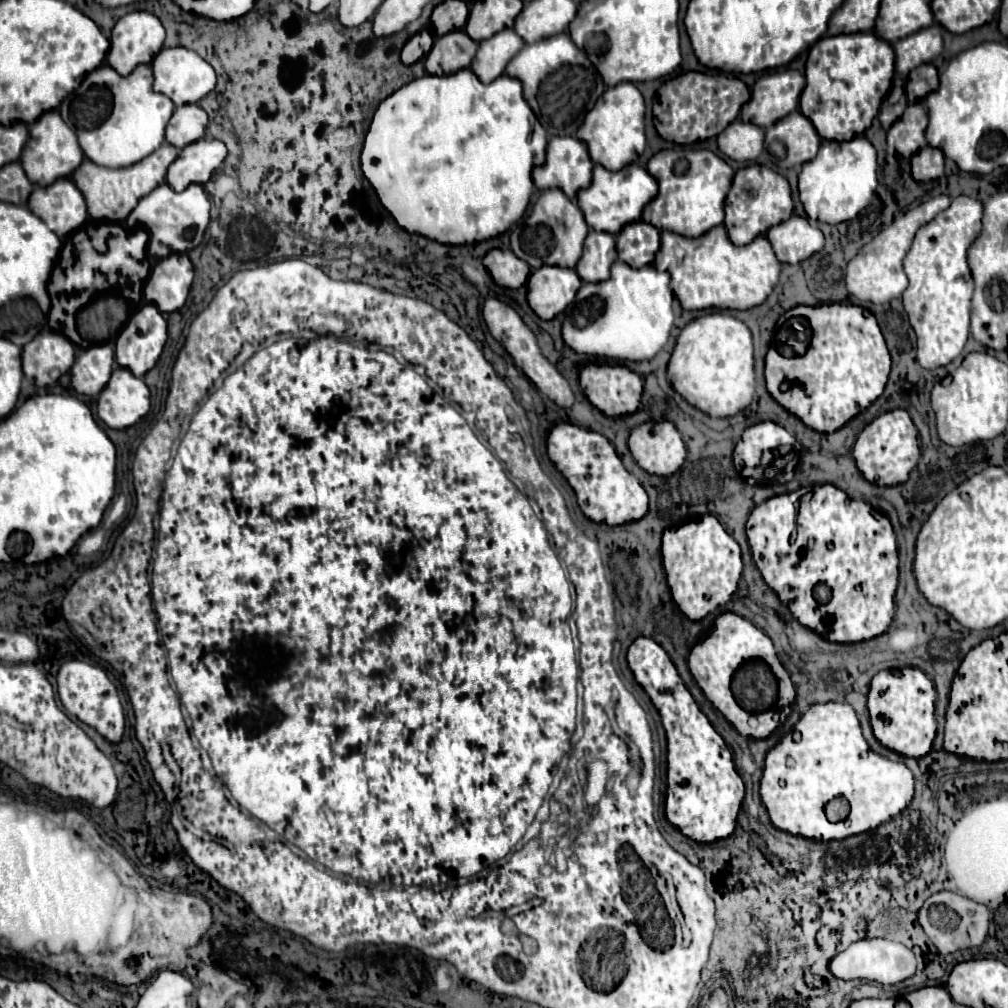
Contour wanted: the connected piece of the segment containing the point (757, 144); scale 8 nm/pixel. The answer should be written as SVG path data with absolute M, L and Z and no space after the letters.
M735 120L717 136L717 144L725 156L737 162L749 162L761 154L763 138L765 130L759 126Z

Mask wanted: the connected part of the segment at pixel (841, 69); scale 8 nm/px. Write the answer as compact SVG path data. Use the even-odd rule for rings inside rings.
M871 32L823 36L813 44L805 64L807 86L801 94L801 114L805 114L821 138L849 140L863 134L879 112L895 74L895 58L889 42Z

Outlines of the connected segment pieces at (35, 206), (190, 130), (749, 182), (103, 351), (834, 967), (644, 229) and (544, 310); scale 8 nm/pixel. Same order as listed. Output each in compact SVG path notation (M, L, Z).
M59 178L51 186L35 188L29 196L29 210L37 214L37 218L41 218L61 240L73 230L79 230L87 220L83 194L71 178Z
M185 104L175 108L167 126L167 142L179 150L203 138L207 126L207 114L197 104Z
M751 164L747 168L741 168L733 178L733 186L725 200L725 228L731 242L735 246L743 246L757 236L765 236L771 226L785 222L785 218L789 218L793 212L789 182L767 166Z
M103 344L81 352L71 368L71 384L79 394L97 396L109 382L115 354L113 348Z
M865 938L859 942L853 942L847 950L839 952L837 956L831 958L829 962L829 972L839 978L839 980L875 980L883 986L887 984L897 984L901 980L907 980L915 974L915 954L909 952L909 948L889 942L885 938Z
M643 220L623 226L623 230L617 236L619 260L627 262L633 268L653 264L657 250L659 250L659 230Z
M543 266L527 280L527 302L541 320L553 320L575 298L581 278L571 268Z

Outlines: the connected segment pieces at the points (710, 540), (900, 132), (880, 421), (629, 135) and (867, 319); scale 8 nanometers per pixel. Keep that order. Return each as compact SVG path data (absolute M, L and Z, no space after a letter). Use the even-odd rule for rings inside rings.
M705 514L705 518L697 522L687 522L677 530L665 530L661 558L671 596L679 610L691 620L701 620L717 606L725 604L737 590L743 566L739 544L711 514Z
M909 104L905 114L891 126L887 140L893 142L893 148L899 156L911 158L917 150L927 146L925 140L927 128L927 110L923 104Z
M893 410L885 412L879 418L875 418L871 424L865 426L865 430L859 434L855 442L855 462L861 474L875 486L895 486L905 482L911 468L917 464L921 456L919 440L917 440L917 428L907 414L907 410Z
M621 82L613 88L607 88L605 94L597 100L597 106L585 116L585 122L577 132L577 138L587 144L589 156L595 164L605 166L607 170L621 170L621 166L637 162L637 158L645 150L647 138L643 118L645 118L643 94L631 82Z
M851 304L795 306L787 310L777 322L773 346L765 366L769 394L817 432L835 432L871 406L883 394L891 370L891 356L875 316ZM785 380L795 384L787 388Z

